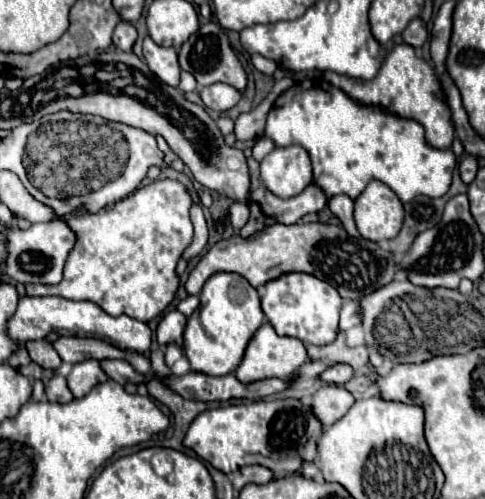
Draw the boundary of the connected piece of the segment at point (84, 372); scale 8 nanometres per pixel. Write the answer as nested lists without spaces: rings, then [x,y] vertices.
[[[87,359],[81,363],[73,363],[71,373],[67,375],[67,385],[75,397],[83,397],[95,387],[97,383],[105,383],[107,375],[99,367],[95,359]]]

